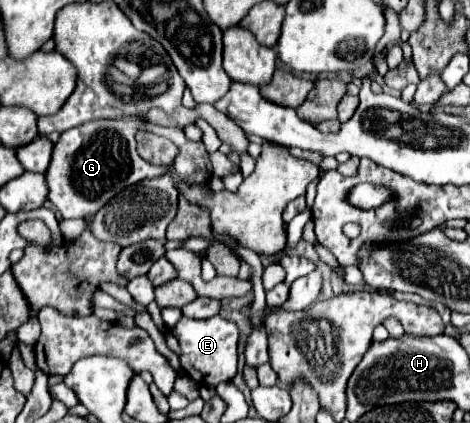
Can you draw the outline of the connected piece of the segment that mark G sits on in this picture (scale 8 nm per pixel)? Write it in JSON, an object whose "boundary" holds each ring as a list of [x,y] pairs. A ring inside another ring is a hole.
{"boundary":[[[120,117],[120,119],[96,119],[88,121],[84,125],[72,127],[60,135],[60,141],[54,145],[52,161],[46,171],[50,195],[48,199],[52,205],[60,211],[64,219],[94,215],[100,207],[104,207],[112,195],[120,193],[124,187],[134,185],[142,179],[158,177],[168,171],[168,167],[156,167],[146,163],[138,151],[136,151],[136,131],[148,129],[152,133],[162,133],[170,141],[174,141],[180,149],[180,155],[176,157],[176,163],[170,167],[178,175],[190,175],[192,171],[212,171],[210,159],[202,143],[194,143],[186,139],[184,131],[180,127],[160,127],[154,123],[144,121],[142,117]]]}

